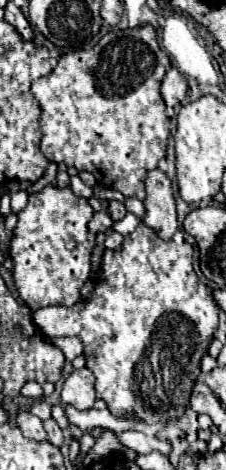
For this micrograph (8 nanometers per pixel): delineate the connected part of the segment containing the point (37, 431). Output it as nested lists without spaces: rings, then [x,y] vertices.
[[[20,411],[18,413],[18,427],[22,429],[22,433],[24,433],[24,437],[26,439],[32,439],[32,441],[48,441],[48,437],[46,437],[46,431],[44,431],[44,427],[42,427],[42,421],[38,419],[38,417],[34,417],[34,415],[30,415],[28,411]]]

